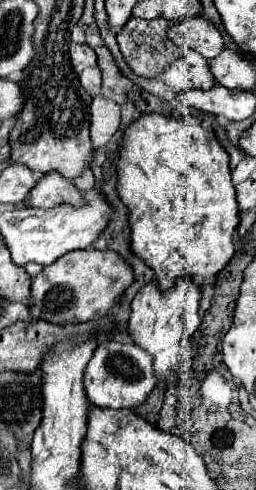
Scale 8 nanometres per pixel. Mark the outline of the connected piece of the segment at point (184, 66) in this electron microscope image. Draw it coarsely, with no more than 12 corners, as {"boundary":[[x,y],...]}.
{"boundary":[[194,50],[160,78],[176,94],[216,84],[208,60]]}

